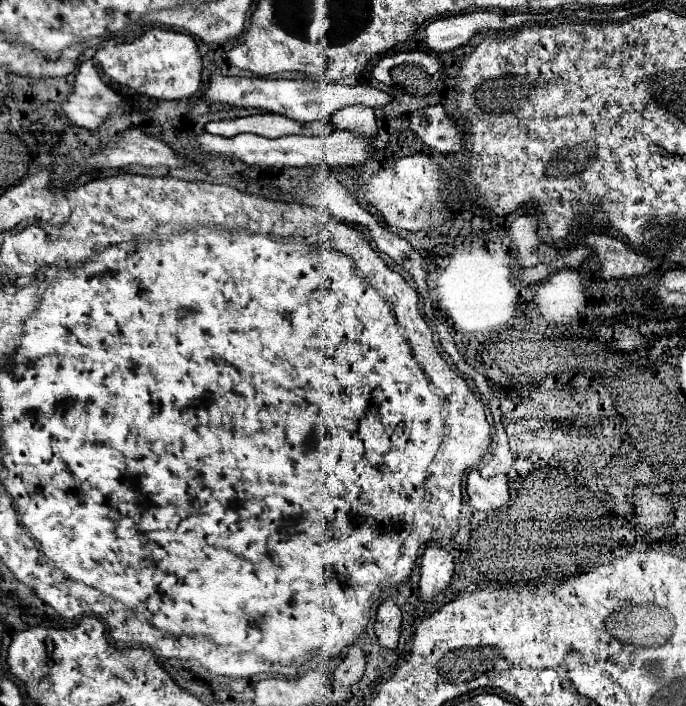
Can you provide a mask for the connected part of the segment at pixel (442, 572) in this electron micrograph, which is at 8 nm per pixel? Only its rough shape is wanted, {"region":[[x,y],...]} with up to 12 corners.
{"region":[[430,546],[420,564],[424,600],[442,592],[454,574],[454,556]]}

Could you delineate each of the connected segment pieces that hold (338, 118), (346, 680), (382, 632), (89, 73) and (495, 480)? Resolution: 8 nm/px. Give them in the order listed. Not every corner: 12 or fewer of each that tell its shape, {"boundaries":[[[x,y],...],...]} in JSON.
{"boundaries":[[[342,108],[332,116],[336,130],[376,136],[374,110]],[[354,644],[332,682],[350,686],[362,678],[366,652]],[[392,598],[376,614],[376,636],[384,648],[396,648],[402,612]],[[92,60],[78,68],[56,118],[94,130],[124,106]],[[472,470],[466,492],[474,510],[508,504],[506,476],[484,478]]]}

